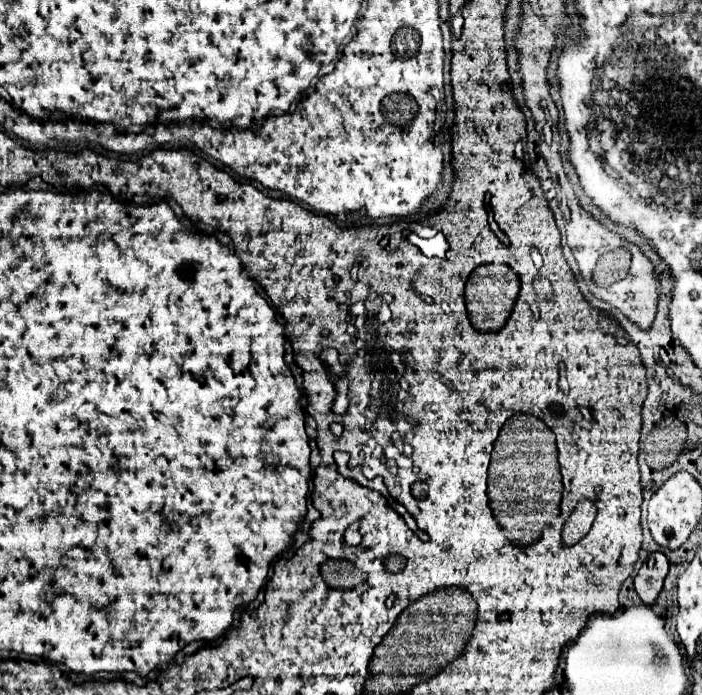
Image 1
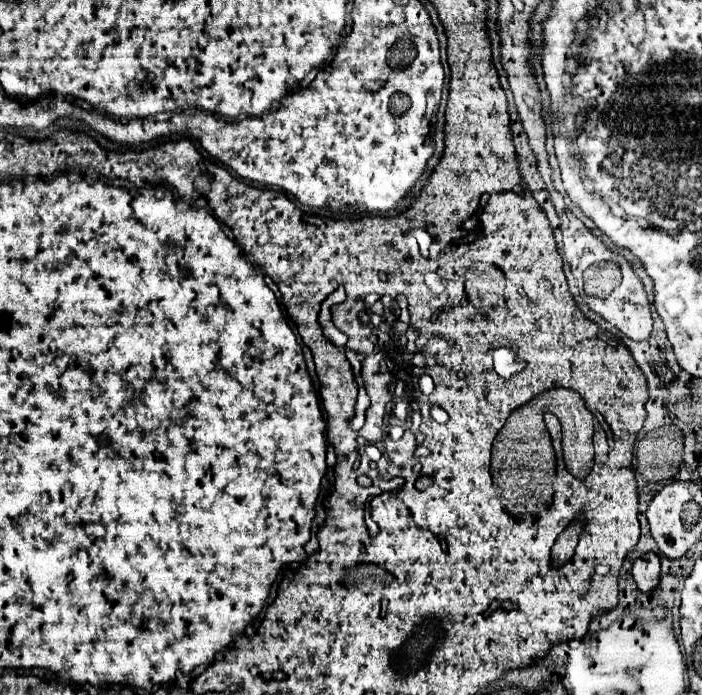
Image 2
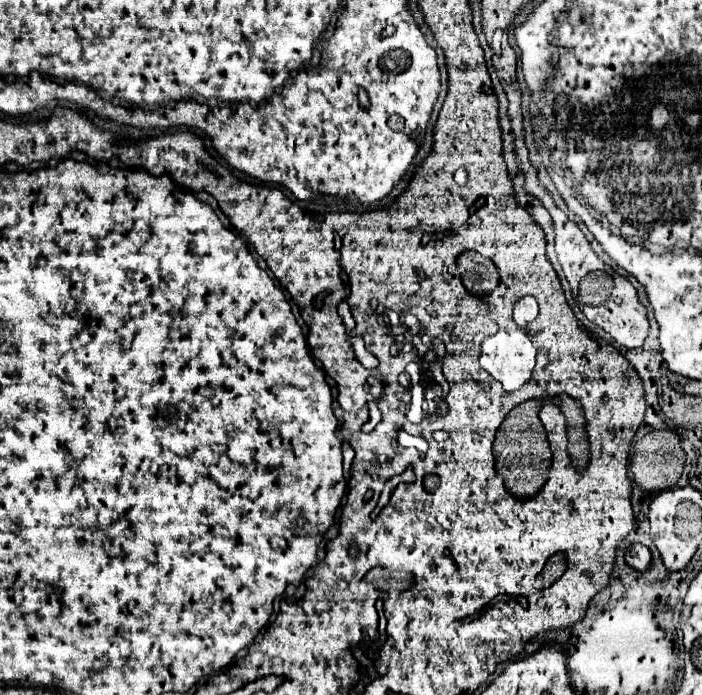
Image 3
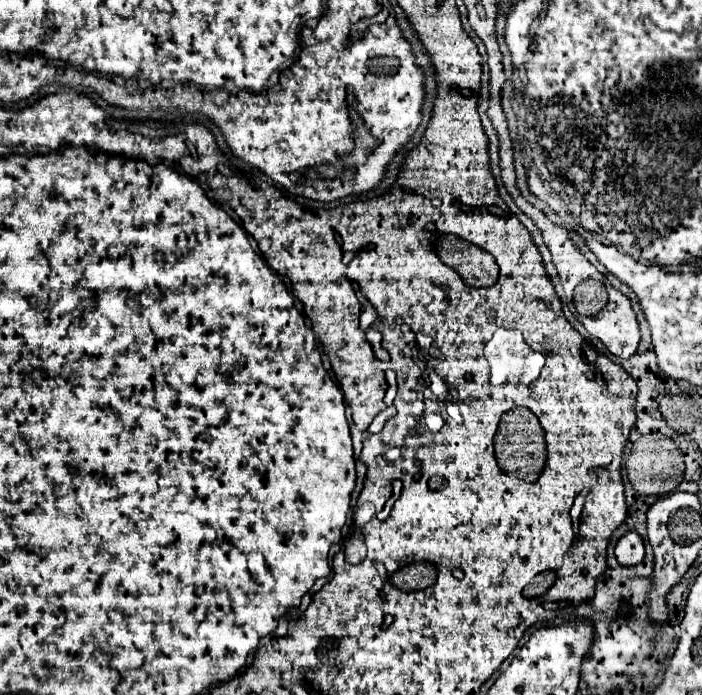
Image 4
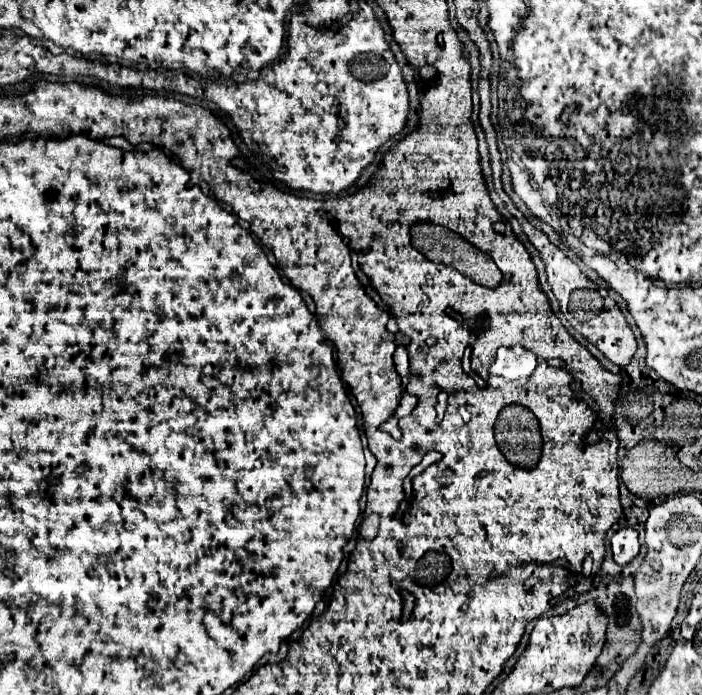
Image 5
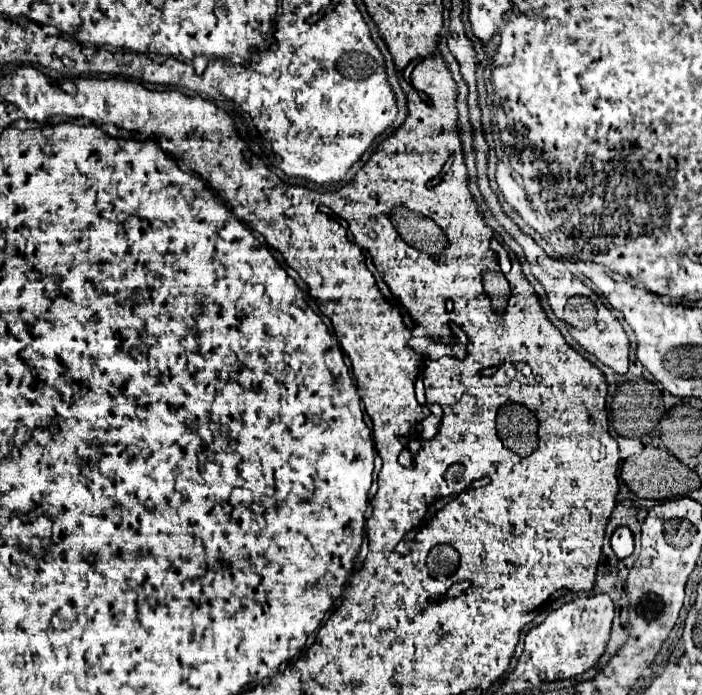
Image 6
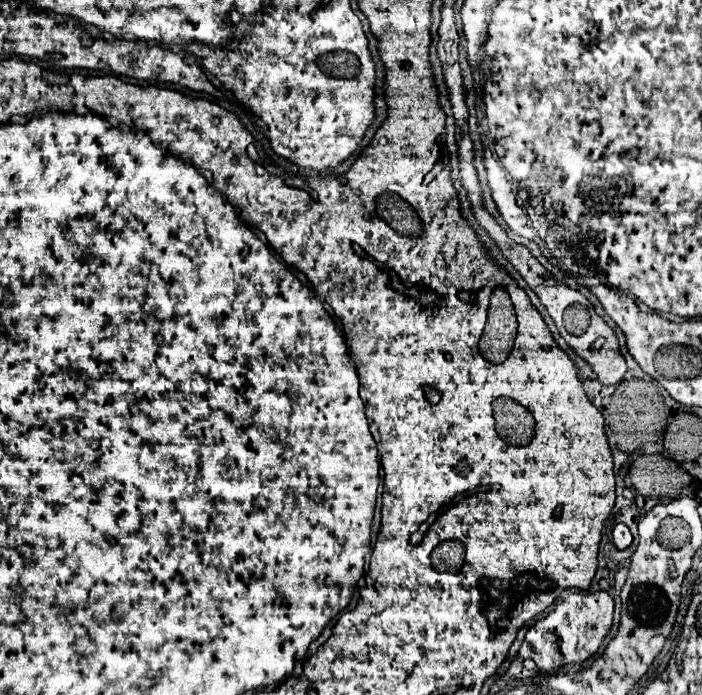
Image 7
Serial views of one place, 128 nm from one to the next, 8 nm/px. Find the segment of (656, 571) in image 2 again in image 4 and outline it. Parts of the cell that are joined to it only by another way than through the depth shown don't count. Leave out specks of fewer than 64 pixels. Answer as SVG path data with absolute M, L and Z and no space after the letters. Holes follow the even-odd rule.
M626 532L616 542L616 560L622 566L636 566L644 558L644 542L638 532Z

